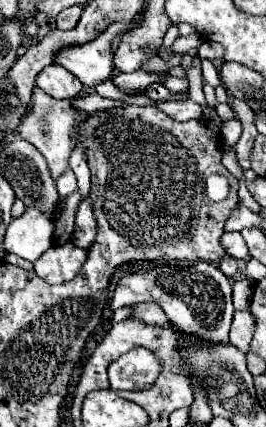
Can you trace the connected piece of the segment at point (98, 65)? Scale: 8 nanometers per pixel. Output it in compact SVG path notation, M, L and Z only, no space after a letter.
M130 22L111 24L111 27L101 33L97 39L83 43L83 45L67 45L57 51L55 63L71 71L85 87L95 87L103 79L111 77L113 69L113 53L111 41L115 35L122 34L130 29Z

